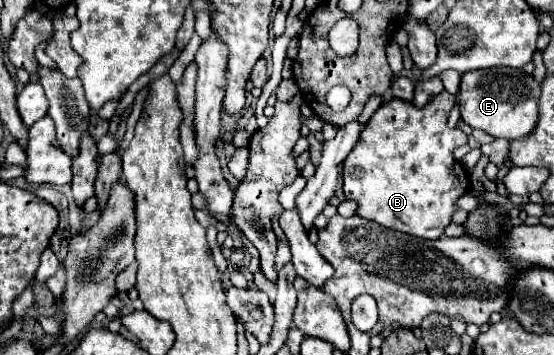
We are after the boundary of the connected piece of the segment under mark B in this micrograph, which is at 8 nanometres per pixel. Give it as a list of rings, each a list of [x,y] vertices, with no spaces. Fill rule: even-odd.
[[[443,91],[425,109],[391,99],[375,111],[343,163],[343,191],[357,201],[359,217],[421,239],[439,239],[445,233],[457,199],[469,189],[469,173],[453,157],[453,149],[465,145],[467,135],[447,127],[453,105],[455,95]]]

